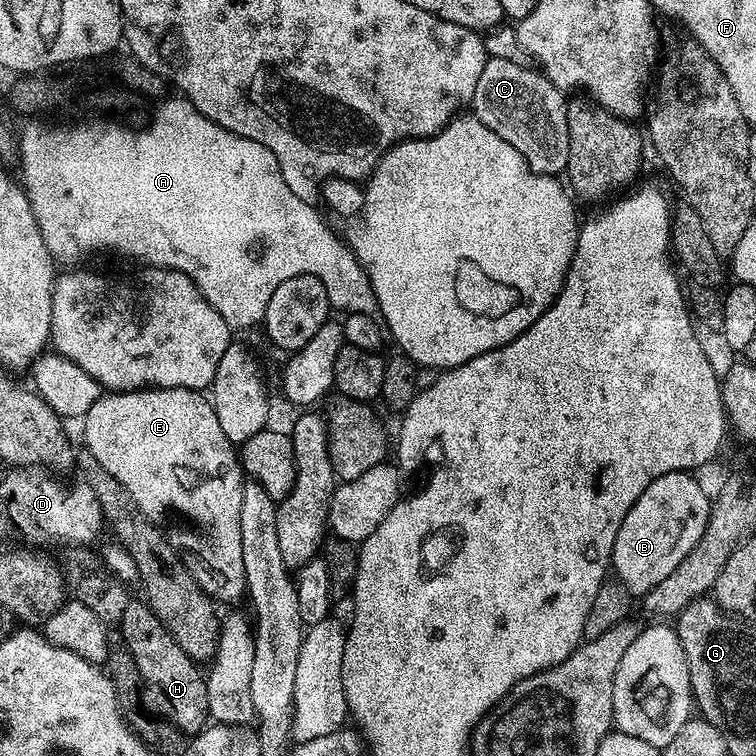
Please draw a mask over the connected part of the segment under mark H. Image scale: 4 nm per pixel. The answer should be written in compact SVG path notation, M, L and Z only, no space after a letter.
M143 599L128 600L118 617L120 623L120 636L123 647L127 648L132 656L132 668L140 675L140 700L144 703L143 711L169 724L175 724L181 730L199 729L209 715L207 706L207 684L205 673L199 672L197 661L190 659L178 646L178 642L169 634L162 621L152 613L151 608Z

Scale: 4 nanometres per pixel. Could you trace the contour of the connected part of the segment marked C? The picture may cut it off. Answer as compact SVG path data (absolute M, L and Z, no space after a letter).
M505 58L485 59L482 74L472 91L471 115L476 116L498 138L502 138L522 154L533 172L560 174L565 171L565 145L558 124L552 121L552 99L558 95L556 85L539 71L531 72Z

